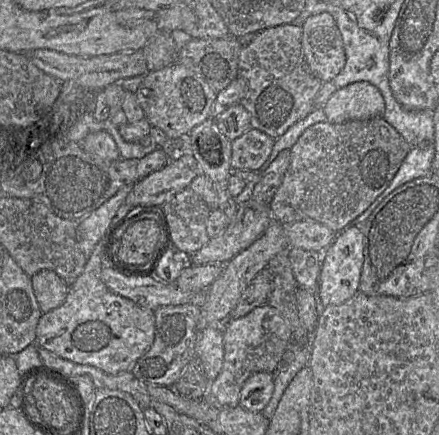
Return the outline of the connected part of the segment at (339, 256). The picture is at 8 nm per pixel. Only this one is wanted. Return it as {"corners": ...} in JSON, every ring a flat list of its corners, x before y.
{"corners":[[349,226,337,234,334,241,324,252,324,258,318,276,318,292,324,307,340,305,359,291,364,257,364,234,359,226]]}

